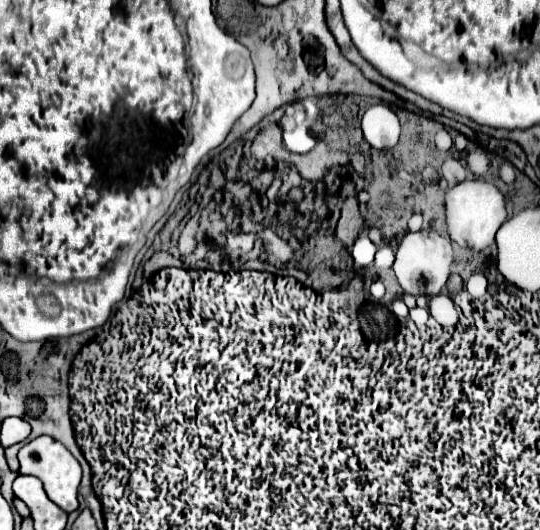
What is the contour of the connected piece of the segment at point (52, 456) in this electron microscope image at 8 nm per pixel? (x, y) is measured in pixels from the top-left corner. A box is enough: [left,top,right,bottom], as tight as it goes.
[18,436,82,512]

